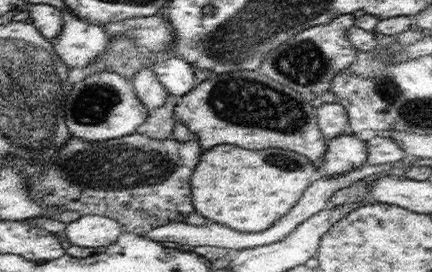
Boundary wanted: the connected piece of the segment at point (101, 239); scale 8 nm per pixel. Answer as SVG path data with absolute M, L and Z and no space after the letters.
M95 214L81 216L64 231L71 245L94 249L113 245L123 232L117 221Z

